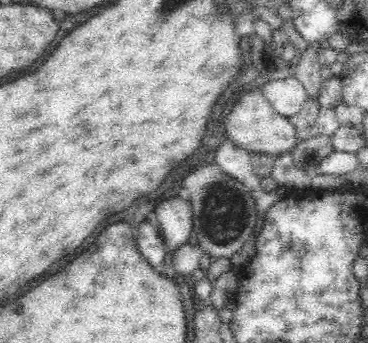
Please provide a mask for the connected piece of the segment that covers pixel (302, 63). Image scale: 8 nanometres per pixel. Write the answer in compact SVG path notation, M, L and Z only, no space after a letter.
M310 42L306 50L297 57L296 67L292 70L292 76L304 85L308 96L314 95L316 98L323 83L320 68L324 65L318 52L320 52L320 42Z

